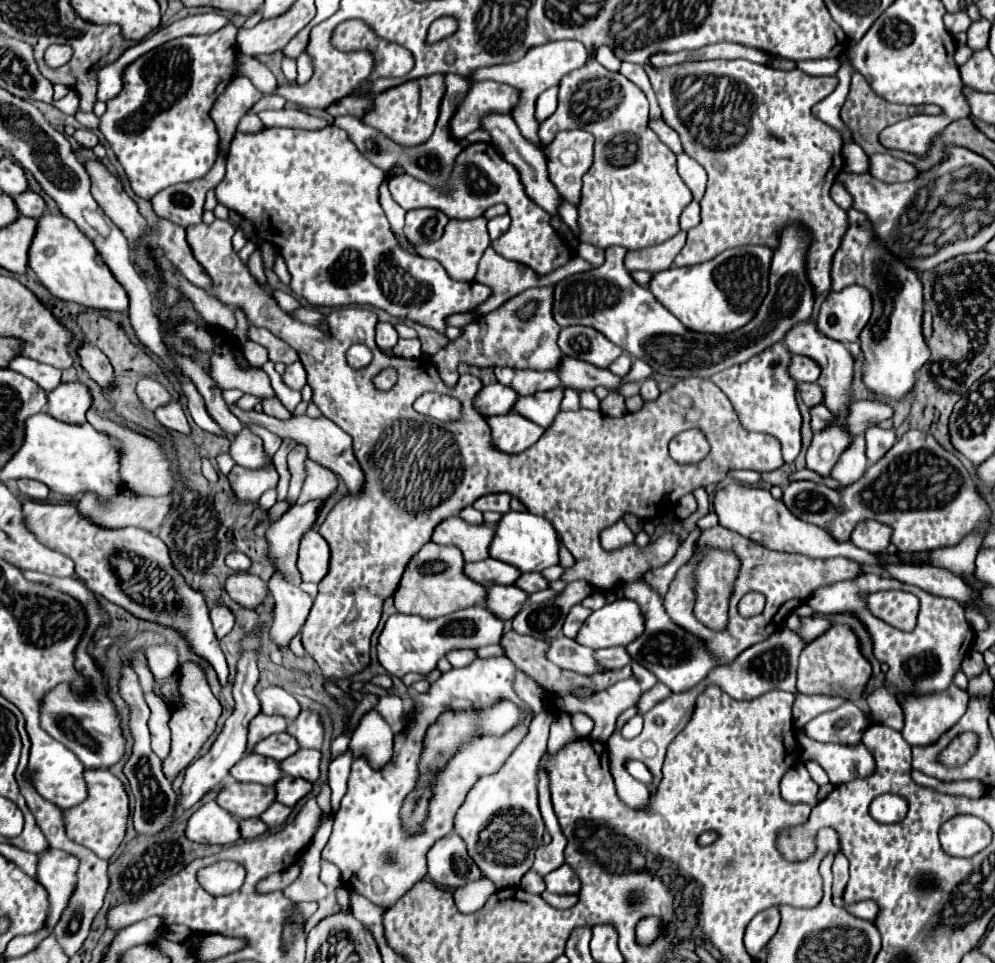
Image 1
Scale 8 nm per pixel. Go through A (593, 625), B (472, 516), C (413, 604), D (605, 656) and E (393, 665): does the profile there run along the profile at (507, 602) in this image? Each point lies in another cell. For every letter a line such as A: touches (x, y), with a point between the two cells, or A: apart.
A: apart
B: apart
C: touches (485, 595)
D: apart
E: touches (493, 612)

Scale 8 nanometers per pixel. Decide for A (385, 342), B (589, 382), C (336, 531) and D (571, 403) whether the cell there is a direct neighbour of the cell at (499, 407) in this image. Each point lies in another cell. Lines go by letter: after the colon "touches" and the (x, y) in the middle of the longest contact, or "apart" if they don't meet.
A: apart
B: apart
C: touches (474, 407)
D: apart

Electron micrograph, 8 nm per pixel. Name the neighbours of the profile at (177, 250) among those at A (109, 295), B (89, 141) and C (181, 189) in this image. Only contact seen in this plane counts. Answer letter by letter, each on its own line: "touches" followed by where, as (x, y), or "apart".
A: apart
B: apart
C: touches (174, 223)

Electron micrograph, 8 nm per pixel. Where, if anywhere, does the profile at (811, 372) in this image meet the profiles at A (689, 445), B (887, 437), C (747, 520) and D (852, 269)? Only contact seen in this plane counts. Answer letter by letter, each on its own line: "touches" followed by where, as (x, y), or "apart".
A: apart
B: apart
C: apart
D: apart

